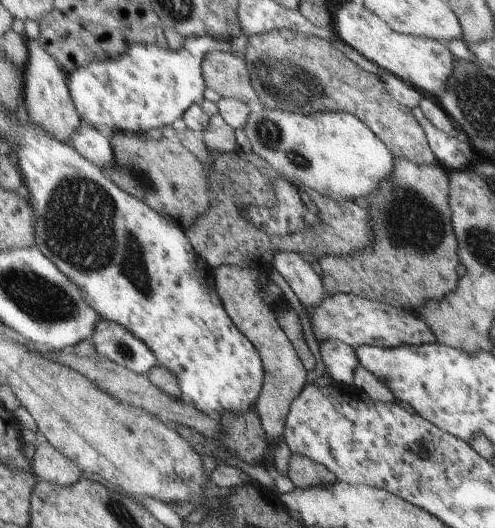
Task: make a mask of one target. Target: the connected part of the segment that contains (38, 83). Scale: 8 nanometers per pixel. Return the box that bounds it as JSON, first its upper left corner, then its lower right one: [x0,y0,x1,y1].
[24,39,84,145]

